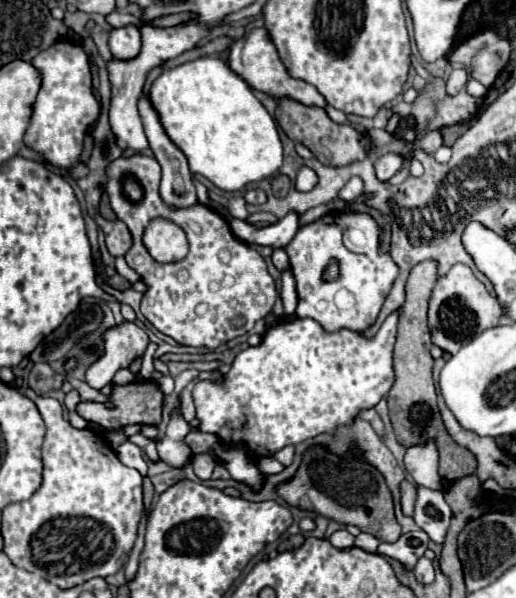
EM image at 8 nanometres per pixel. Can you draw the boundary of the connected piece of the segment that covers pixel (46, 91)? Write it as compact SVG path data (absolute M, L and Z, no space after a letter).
M60 38L30 63L40 72L42 83L32 105L34 109L24 133L24 143L42 153L54 167L66 169L74 179L82 179L88 175L88 165L80 161L84 137L100 113L100 104L92 93L88 56L81 45Z

